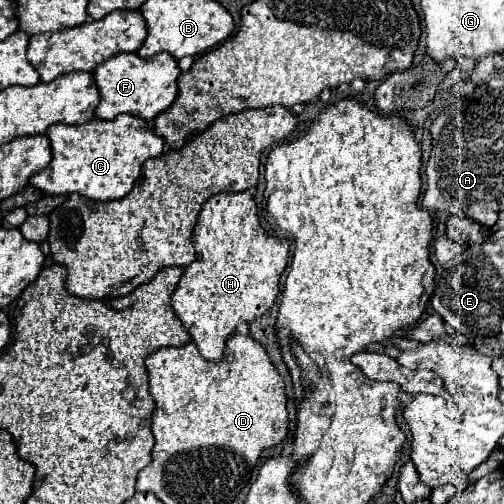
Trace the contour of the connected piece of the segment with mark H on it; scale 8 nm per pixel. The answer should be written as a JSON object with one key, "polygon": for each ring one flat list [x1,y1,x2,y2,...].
{"polygon":[[224,192,212,196,210,202,202,206,198,224,194,226,194,246,196,246,196,260,184,268,184,274,178,282,176,292,172,294,172,308,182,320,184,328,190,332,192,340,196,342,200,354,206,360,222,362,226,340,236,332,236,326,240,322,250,324,252,320,260,318,270,310,278,296,278,282,280,274,286,268,288,262,288,242,278,242,276,238,266,236,266,232,260,228,258,216,256,216,256,202,252,200,250,192]]}

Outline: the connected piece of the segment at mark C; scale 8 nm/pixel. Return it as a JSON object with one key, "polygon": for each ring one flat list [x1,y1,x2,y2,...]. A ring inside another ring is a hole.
{"polygon":[[120,114,114,120,94,118,84,126,58,122,48,128,46,136,52,142,52,162,48,164,48,168,34,174,30,178,30,184,50,196,78,192,90,200,102,202,124,198,140,178,142,164,148,158,158,158,164,148,164,140,152,130,152,126,132,114],[72,128,84,130,76,146,72,146]]}

